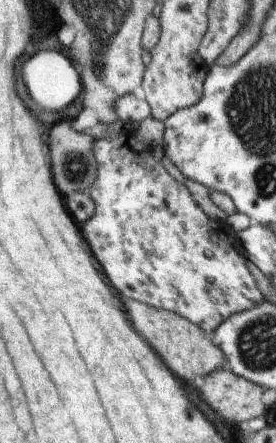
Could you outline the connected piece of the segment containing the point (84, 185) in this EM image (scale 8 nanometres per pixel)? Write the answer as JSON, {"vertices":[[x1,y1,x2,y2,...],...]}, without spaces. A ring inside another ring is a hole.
{"vertices":[[60,122,52,128,50,132,50,156,52,156,52,172,56,168,56,186,64,194,74,194,76,190,82,190,88,194,90,186,96,180,96,160,94,158,94,142,96,138,92,137,84,128,84,134,76,132,70,122],[64,158,66,158,66,178,64,178]]}

